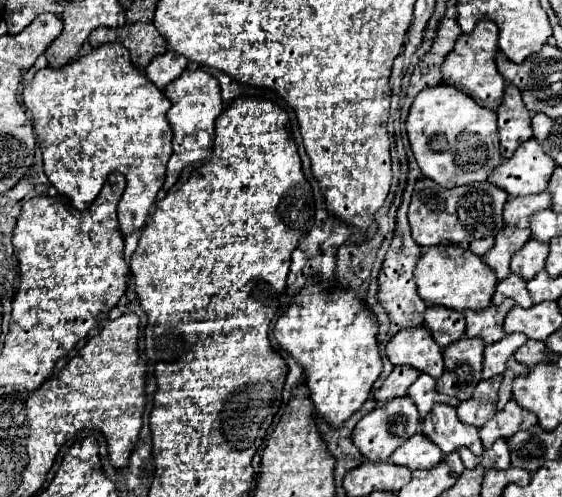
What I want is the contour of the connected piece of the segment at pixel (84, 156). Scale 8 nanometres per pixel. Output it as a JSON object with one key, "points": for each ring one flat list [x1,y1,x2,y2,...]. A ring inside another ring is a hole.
{"points":[[103,44,85,58,59,68,39,70,33,82,23,90,25,108,33,114,33,130,43,152,43,170,59,194,67,196,75,210,85,210,111,172,121,172,127,178,125,192,119,200,119,232,129,236,139,232,147,222,147,214,155,204,157,192,165,182,165,168,171,156,171,126,165,118,171,102,157,86,153,86,133,64,123,44]]}

